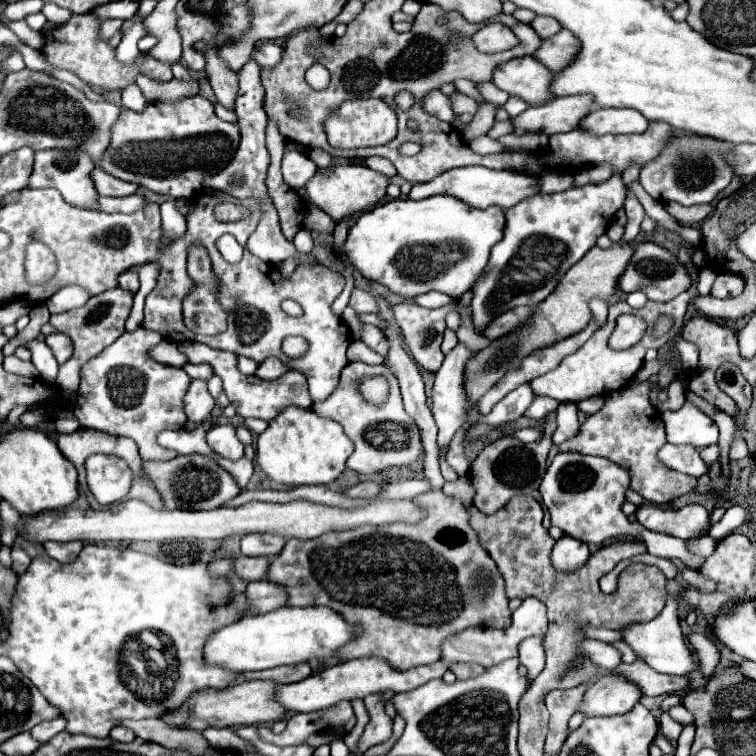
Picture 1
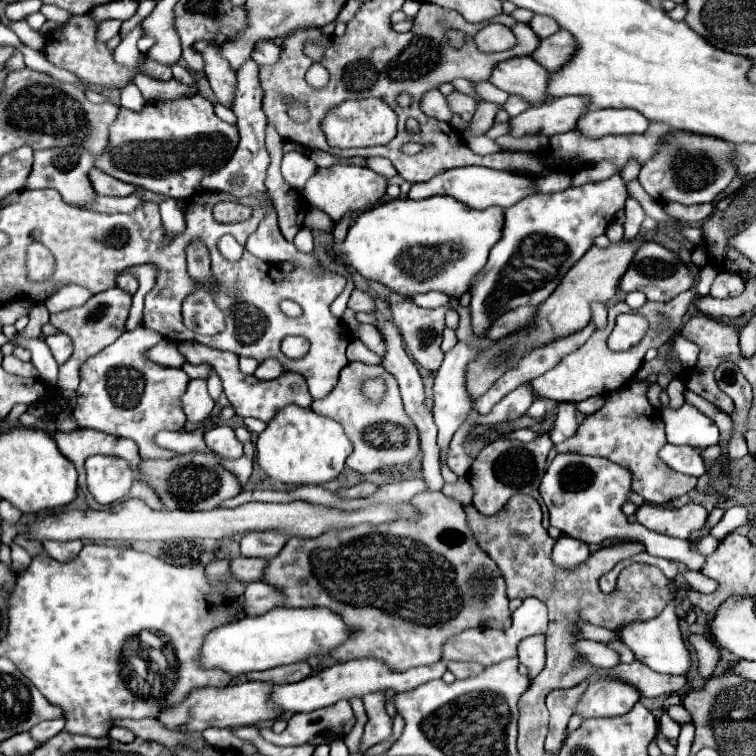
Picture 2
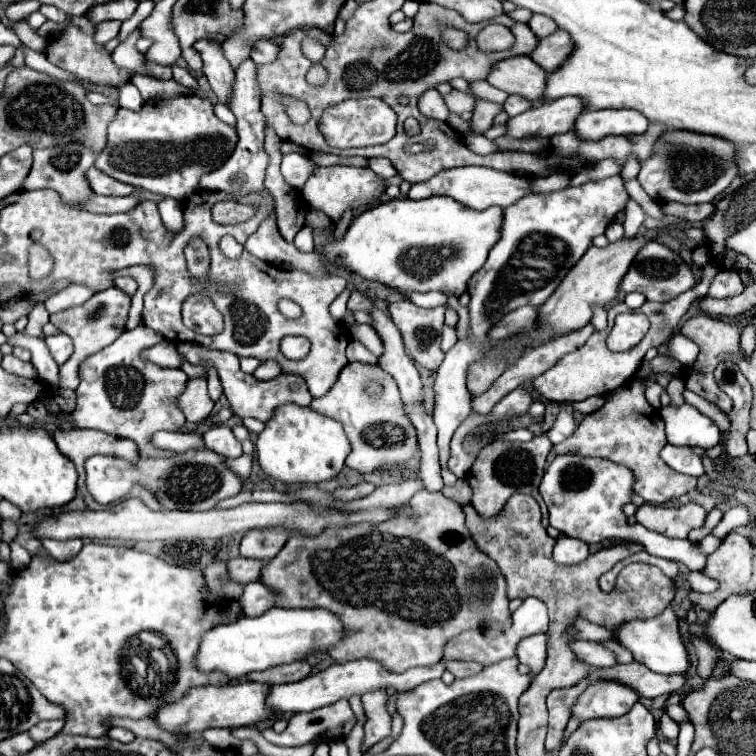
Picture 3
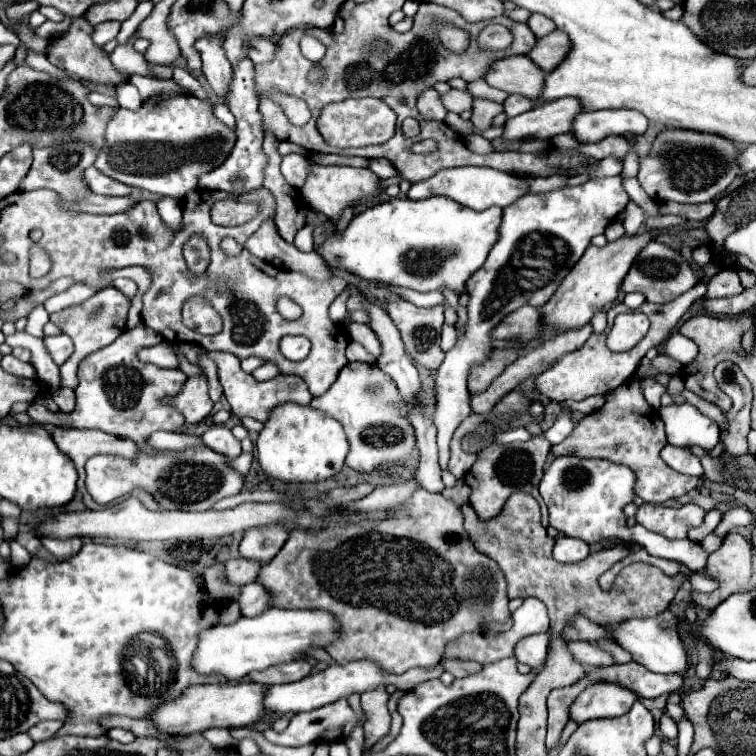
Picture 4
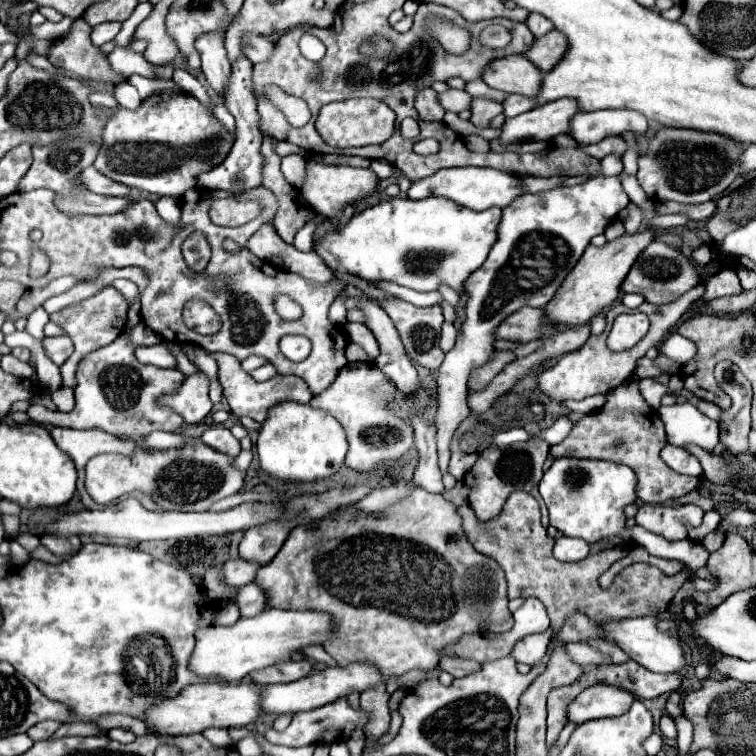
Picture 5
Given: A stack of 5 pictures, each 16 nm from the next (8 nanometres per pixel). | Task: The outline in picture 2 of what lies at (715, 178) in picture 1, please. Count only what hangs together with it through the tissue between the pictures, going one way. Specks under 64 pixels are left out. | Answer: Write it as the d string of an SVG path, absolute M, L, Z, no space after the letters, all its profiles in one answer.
M676 132L676 136L660 148L660 156L644 164L638 182L658 202L680 202L684 206L712 202L736 176L732 164L728 164L728 152L732 152L732 146L724 140Z

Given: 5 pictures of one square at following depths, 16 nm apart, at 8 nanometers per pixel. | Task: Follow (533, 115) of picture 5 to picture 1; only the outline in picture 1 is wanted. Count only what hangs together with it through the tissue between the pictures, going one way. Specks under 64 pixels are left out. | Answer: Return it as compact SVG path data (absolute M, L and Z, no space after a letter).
M560 96L542 106L530 106L514 118L516 134L544 132L546 136L570 132L580 126L580 120L594 110L592 96Z

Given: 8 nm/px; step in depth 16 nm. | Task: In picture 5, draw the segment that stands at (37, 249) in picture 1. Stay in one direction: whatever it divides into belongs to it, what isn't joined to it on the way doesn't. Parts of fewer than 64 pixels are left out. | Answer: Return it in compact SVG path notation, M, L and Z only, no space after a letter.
M34 250L32 258L30 258L29 276L40 278L40 276L44 276L48 272L48 268L50 268L48 256L44 252L40 252L40 250Z

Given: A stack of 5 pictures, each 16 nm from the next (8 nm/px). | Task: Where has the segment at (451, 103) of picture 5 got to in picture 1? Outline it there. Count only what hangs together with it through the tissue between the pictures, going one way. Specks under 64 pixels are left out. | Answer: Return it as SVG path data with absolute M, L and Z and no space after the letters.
M454 92L454 94L450 96L450 100L452 100L454 112L456 112L458 116L460 116L460 114L464 114L464 112L468 112L468 114L476 114L476 112L478 112L478 102L476 102L474 98L466 96L466 94Z

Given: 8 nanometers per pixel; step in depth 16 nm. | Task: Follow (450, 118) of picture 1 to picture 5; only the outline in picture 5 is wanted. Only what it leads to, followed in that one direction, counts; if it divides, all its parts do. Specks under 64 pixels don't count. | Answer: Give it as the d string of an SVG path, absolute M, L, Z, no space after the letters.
M426 88L416 96L416 110L422 120L442 120L446 114L438 100L438 94L432 88Z

